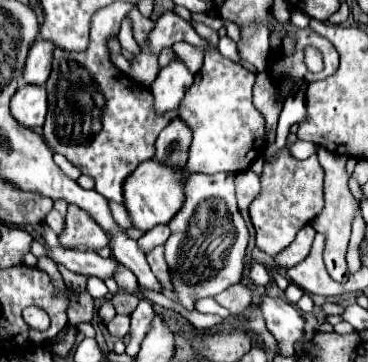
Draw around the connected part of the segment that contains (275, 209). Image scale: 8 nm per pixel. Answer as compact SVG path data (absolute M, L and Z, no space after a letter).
M294 133L288 135L286 145L270 159L264 161L264 169L260 173L260 193L250 203L250 219L256 229L256 247L262 249L266 255L276 257L282 249L286 249L296 233L308 225L324 207L322 197L322 181L324 171L318 163L318 157L312 155L310 159L298 161L290 155L288 147L294 143Z

